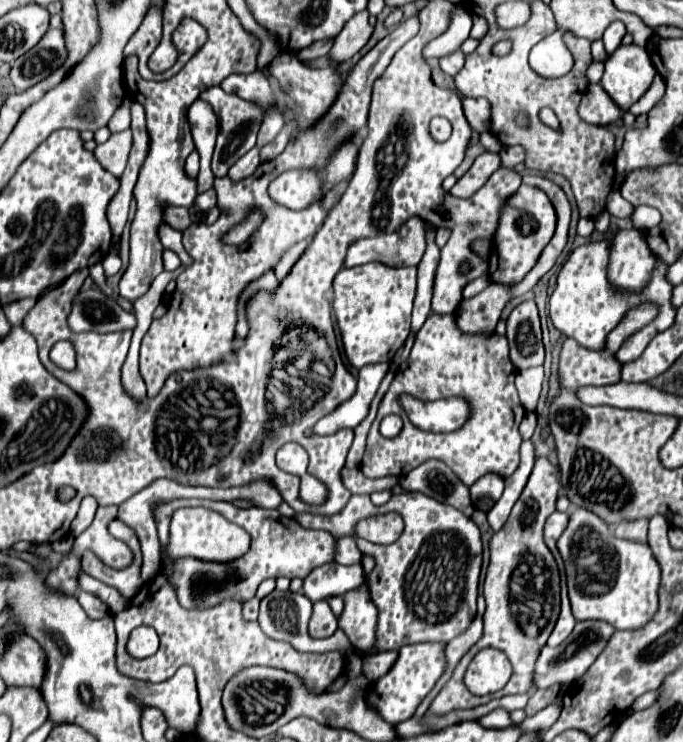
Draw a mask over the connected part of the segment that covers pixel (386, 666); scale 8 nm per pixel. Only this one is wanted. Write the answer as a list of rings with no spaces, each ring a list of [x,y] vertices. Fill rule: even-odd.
[[[381,651],[381,653],[375,653],[371,657],[365,657],[363,659],[363,673],[373,683],[393,667],[395,659],[397,659],[397,651]]]

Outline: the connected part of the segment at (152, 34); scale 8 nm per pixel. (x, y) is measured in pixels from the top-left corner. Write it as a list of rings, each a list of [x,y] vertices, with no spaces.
[[[163,3],[157,5],[157,9],[151,9],[149,15],[145,17],[145,21],[141,23],[141,27],[137,29],[137,33],[133,35],[133,39],[125,47],[125,55],[137,55],[139,57],[139,73],[143,79],[155,79],[157,77],[157,81],[161,81],[161,77],[155,75],[147,67],[149,55],[155,51],[155,47],[161,41],[161,33],[163,33],[161,11],[163,11]]]

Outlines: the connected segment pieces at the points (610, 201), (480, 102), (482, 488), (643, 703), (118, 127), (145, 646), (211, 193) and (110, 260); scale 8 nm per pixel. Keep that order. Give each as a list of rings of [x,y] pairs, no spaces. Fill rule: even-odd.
[[[613,189],[609,193],[609,197],[607,197],[607,211],[611,215],[615,215],[615,217],[627,217],[627,219],[631,219],[633,205],[629,201],[625,201],[617,189]]]
[[[463,99],[463,111],[465,111],[465,117],[473,131],[477,131],[477,133],[489,131],[491,109],[485,99]]]
[[[485,475],[469,491],[471,491],[471,501],[475,505],[481,499],[497,501],[501,497],[501,493],[503,493],[503,479],[497,479],[497,475]]]
[[[649,691],[649,693],[641,695],[641,697],[637,697],[637,699],[633,701],[633,705],[629,707],[629,711],[641,711],[641,709],[649,707],[657,695],[659,695],[659,691]]]
[[[127,95],[125,97],[125,101],[123,101],[123,105],[121,105],[121,109],[113,115],[113,119],[109,121],[109,131],[111,133],[117,133],[117,131],[123,131],[131,126],[131,113],[130,113],[130,107],[131,107],[131,97]]]
[[[137,627],[131,631],[127,641],[127,651],[135,659],[145,659],[153,655],[159,647],[159,637],[153,627]]]
[[[211,188],[205,193],[201,193],[197,195],[194,201],[195,205],[199,207],[199,209],[203,212],[206,212],[216,206],[217,204],[217,196],[214,188]]]
[[[109,253],[107,259],[105,259],[101,265],[103,265],[103,269],[105,269],[105,275],[111,277],[111,275],[115,275],[115,273],[121,269],[121,259],[119,259],[115,253]]]

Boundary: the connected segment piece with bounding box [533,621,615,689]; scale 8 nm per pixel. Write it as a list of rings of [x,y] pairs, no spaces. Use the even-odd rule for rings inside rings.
[[[581,621],[575,625],[573,633],[561,645],[557,645],[557,647],[545,645],[537,663],[535,663],[533,687],[535,689],[547,689],[551,685],[567,685],[567,683],[577,681],[591,667],[591,663],[601,655],[609,637],[613,635],[613,631],[615,629],[603,621]]]

